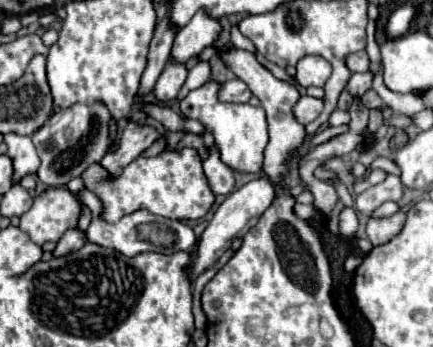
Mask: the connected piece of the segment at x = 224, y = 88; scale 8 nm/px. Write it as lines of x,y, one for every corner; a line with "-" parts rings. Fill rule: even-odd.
240,79
224,81
224,83
220,83
220,89
218,89
218,99
226,101
226,103
246,103
250,99
250,95
252,95
252,91

